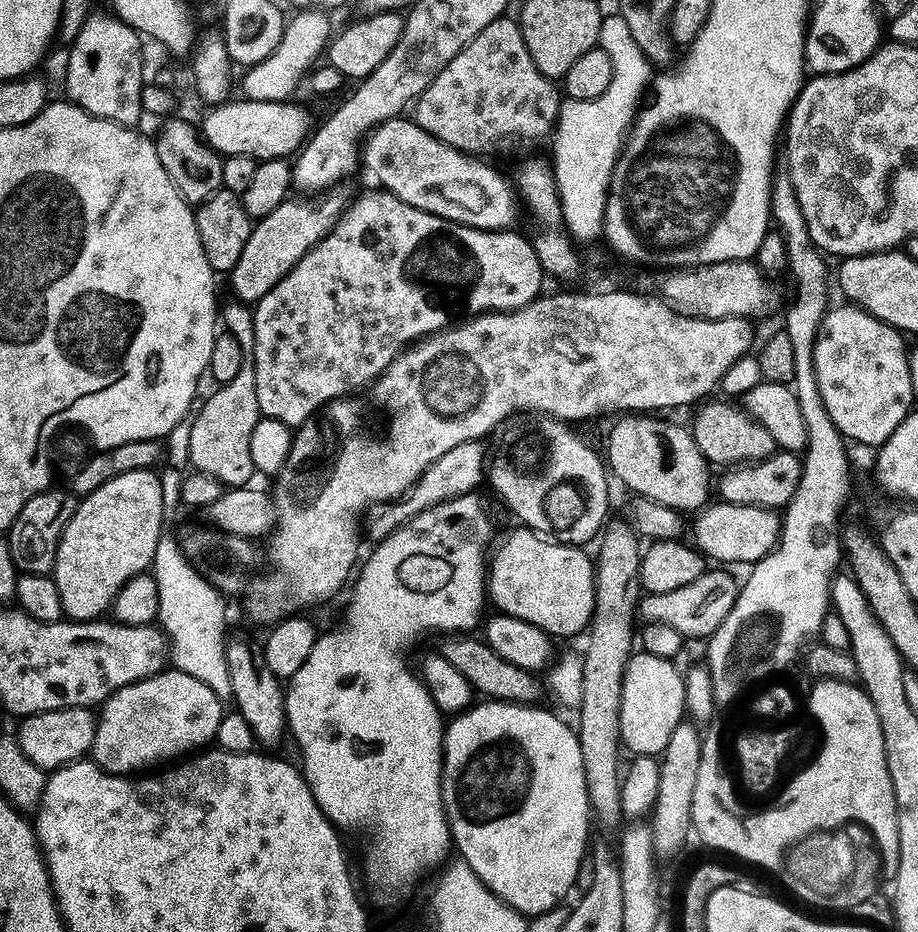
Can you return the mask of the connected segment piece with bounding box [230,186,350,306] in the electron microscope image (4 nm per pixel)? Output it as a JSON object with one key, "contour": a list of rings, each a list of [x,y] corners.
{"contour":[[[337,186],[327,194],[321,195],[315,204],[312,198],[289,198],[283,200],[278,210],[270,210],[260,221],[253,223],[252,233],[242,249],[242,258],[238,266],[230,273],[232,292],[237,301],[249,306],[257,300],[263,300],[285,274],[294,267],[323,236],[327,236],[336,224],[337,218],[344,213],[350,203],[350,196]]]}

